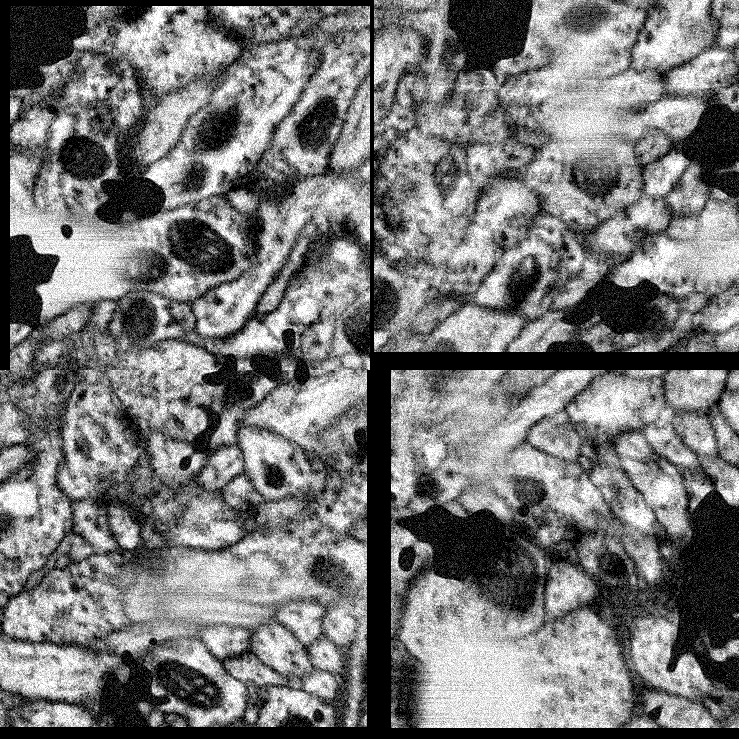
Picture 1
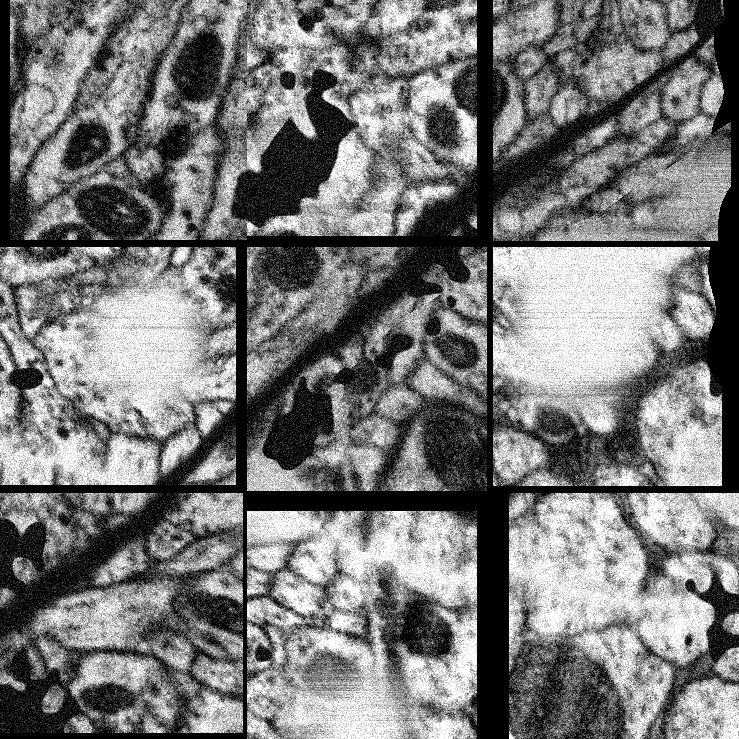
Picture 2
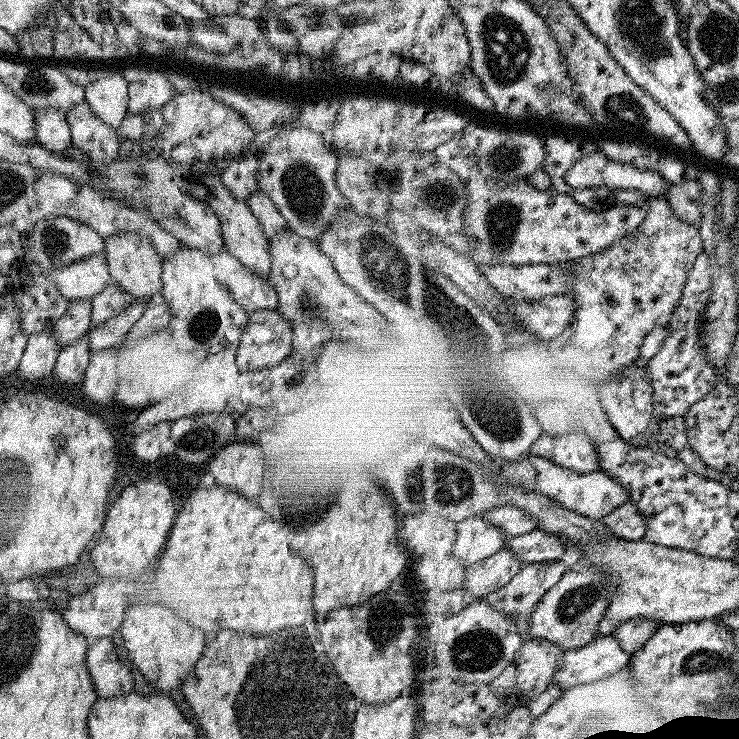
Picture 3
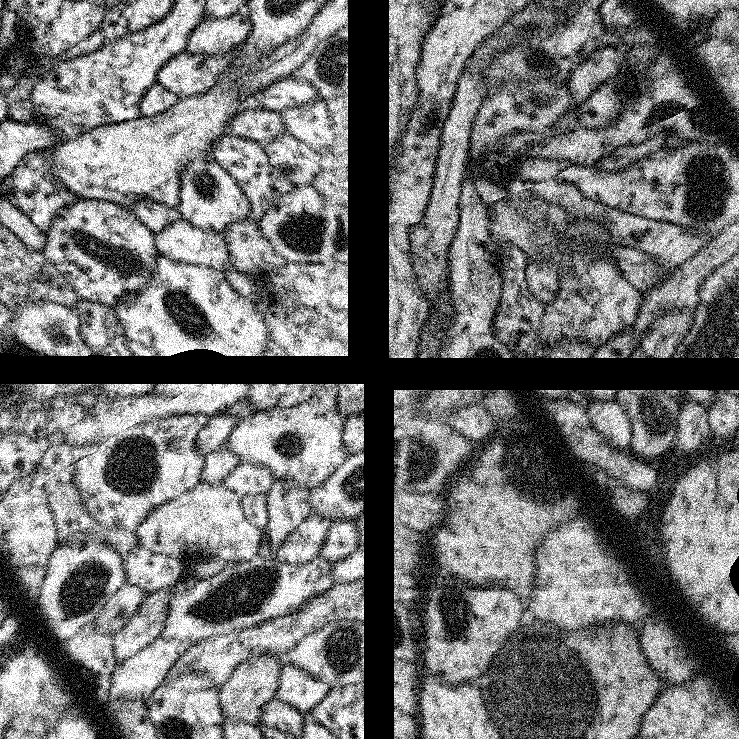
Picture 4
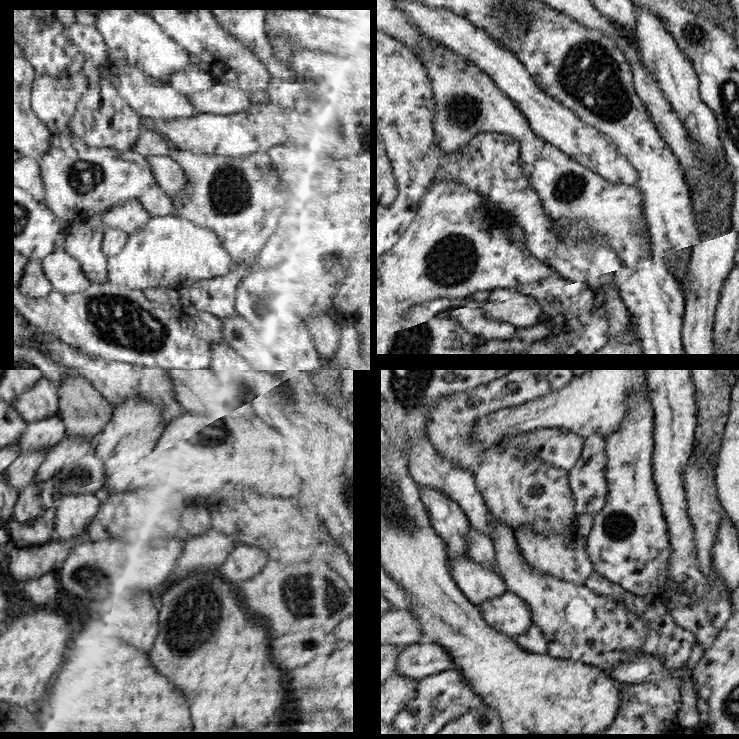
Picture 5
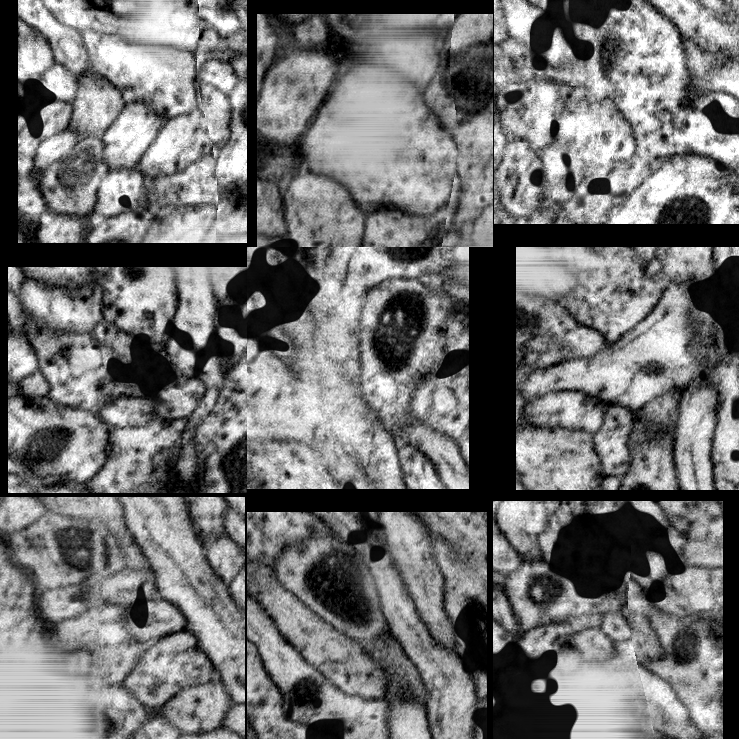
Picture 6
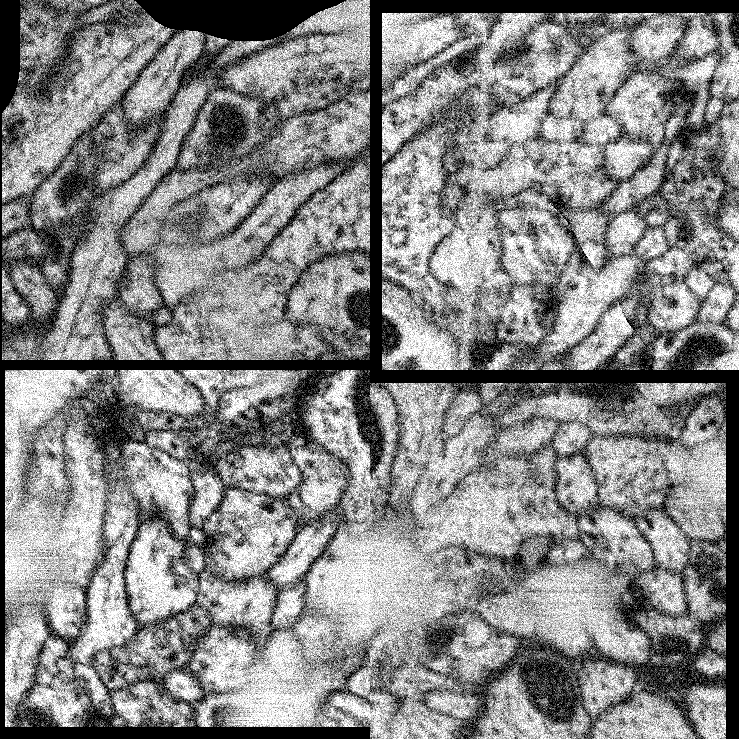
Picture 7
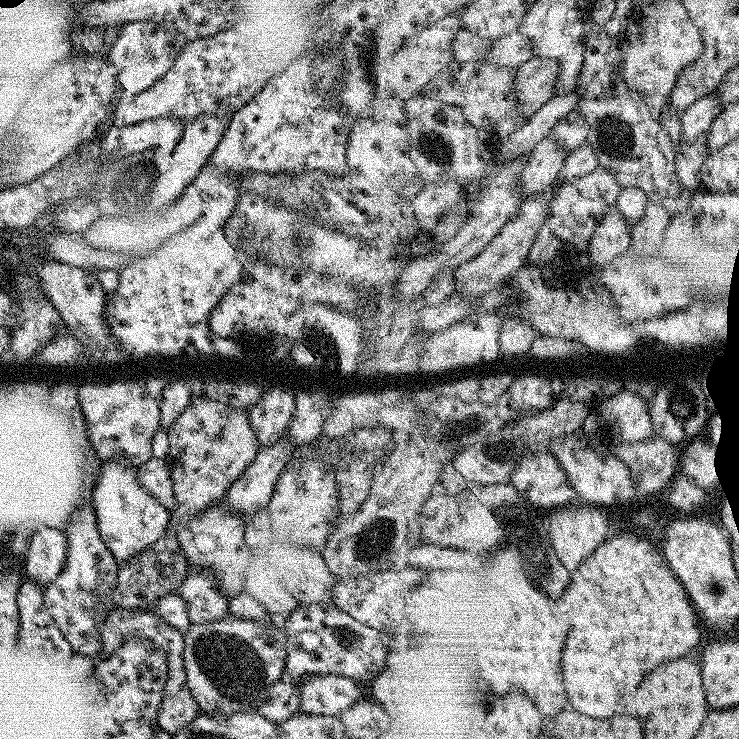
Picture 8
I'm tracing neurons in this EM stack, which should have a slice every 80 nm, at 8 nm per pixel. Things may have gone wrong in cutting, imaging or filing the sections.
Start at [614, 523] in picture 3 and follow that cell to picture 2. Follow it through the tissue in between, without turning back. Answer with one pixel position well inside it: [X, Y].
[164, 541]

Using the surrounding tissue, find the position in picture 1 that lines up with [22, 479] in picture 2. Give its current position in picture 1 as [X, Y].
[41, 462]

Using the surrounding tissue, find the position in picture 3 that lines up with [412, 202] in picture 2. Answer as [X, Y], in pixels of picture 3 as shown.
[314, 144]

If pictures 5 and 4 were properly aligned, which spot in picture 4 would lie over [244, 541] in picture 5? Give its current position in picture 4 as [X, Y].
[486, 401]

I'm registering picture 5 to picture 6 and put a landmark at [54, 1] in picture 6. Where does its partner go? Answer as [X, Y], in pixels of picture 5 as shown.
[66, 339]

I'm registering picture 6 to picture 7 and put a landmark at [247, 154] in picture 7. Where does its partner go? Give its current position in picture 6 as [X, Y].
[312, 607]

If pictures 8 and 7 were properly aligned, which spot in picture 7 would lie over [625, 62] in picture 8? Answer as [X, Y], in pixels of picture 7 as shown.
[700, 158]

